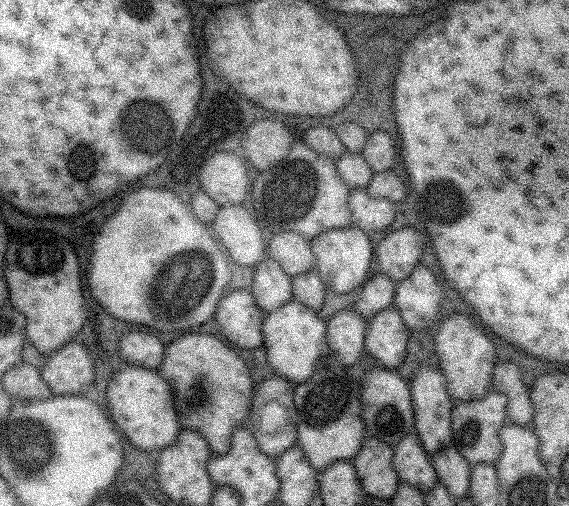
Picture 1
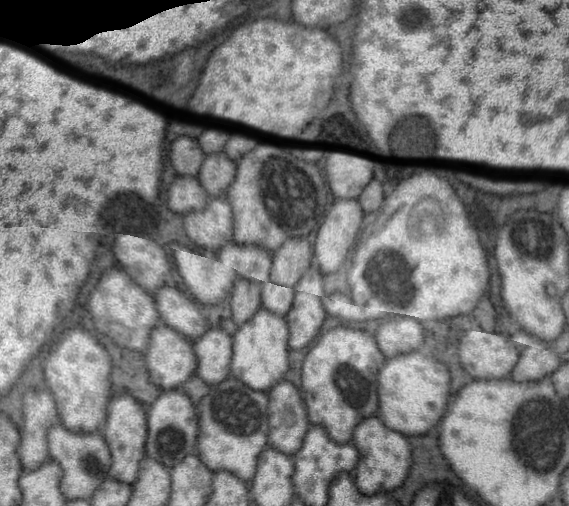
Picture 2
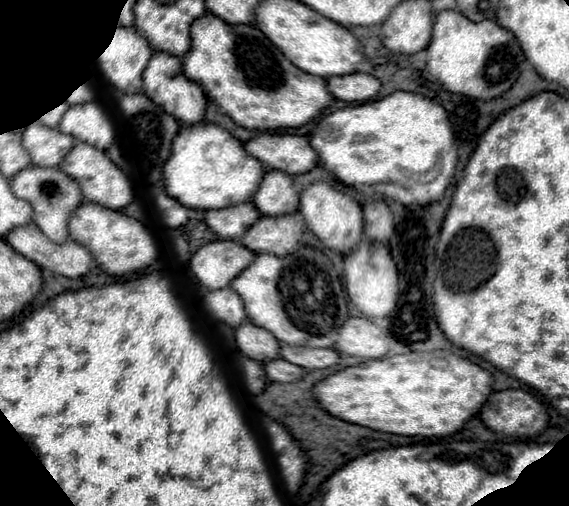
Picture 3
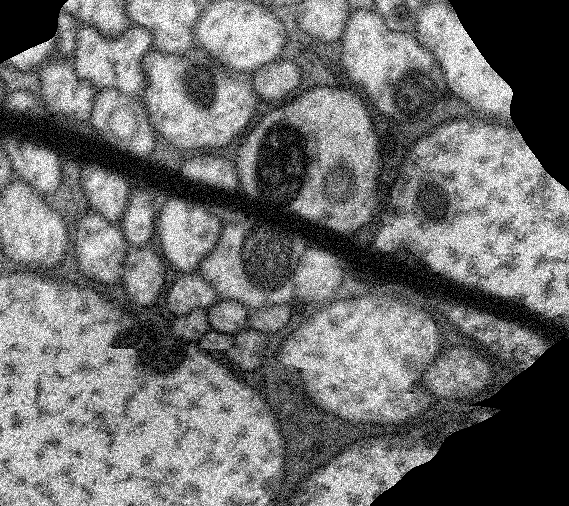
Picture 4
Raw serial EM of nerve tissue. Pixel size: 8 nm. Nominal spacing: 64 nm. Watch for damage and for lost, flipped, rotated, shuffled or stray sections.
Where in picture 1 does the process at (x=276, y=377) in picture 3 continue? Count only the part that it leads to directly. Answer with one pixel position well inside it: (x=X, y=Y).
(x=354, y=138)

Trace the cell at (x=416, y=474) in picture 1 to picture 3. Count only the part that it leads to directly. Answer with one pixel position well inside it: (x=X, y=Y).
(x=89, y=122)

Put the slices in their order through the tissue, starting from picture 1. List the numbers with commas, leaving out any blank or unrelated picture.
1, 4, 2, 3

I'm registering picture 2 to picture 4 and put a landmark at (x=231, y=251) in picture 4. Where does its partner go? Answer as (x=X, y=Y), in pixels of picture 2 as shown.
(x=266, y=223)

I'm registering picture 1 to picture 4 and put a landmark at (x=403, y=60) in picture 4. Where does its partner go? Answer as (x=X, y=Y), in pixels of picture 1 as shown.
(x=32, y=286)

